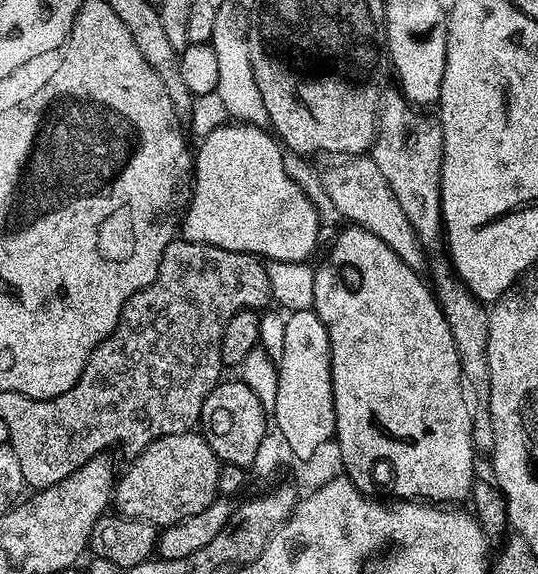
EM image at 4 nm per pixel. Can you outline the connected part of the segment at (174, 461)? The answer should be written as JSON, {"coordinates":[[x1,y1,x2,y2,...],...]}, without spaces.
{"coordinates":[[190,432,163,436,130,462,133,463,126,468,125,475,122,478,120,475,115,482,115,508,117,504,118,515,147,520,155,527,164,528,176,522,182,522,187,516,195,516,195,512,203,512,203,508,218,501,217,481,223,463,210,448,204,433]]}

